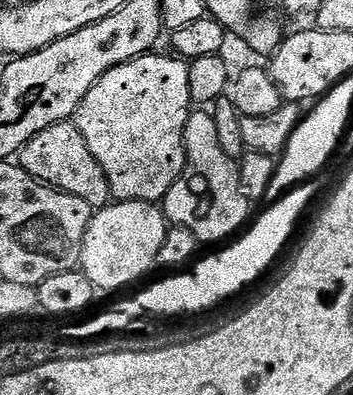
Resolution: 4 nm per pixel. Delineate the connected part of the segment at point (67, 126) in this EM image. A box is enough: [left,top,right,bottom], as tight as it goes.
[16,120,111,210]

